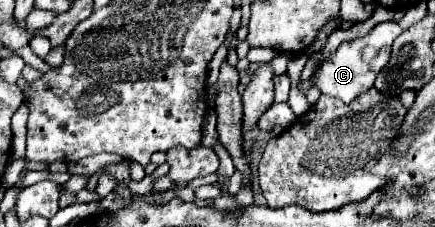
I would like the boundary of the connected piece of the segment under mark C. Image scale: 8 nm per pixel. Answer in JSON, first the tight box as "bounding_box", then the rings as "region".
{"bounding_box":[298,21,402,103],"region":[[[386,21],[386,23],[376,25],[364,37],[358,37],[358,39],[342,43],[336,49],[336,53],[332,53],[326,61],[322,61],[322,65],[318,67],[318,71],[310,79],[298,83],[298,89],[306,95],[310,87],[316,87],[320,93],[336,97],[336,99],[342,99],[344,103],[354,101],[360,93],[368,91],[374,85],[374,79],[386,67],[386,63],[390,59],[390,47],[392,47],[394,39],[400,33],[402,33],[402,29],[398,27],[398,23]]]}

